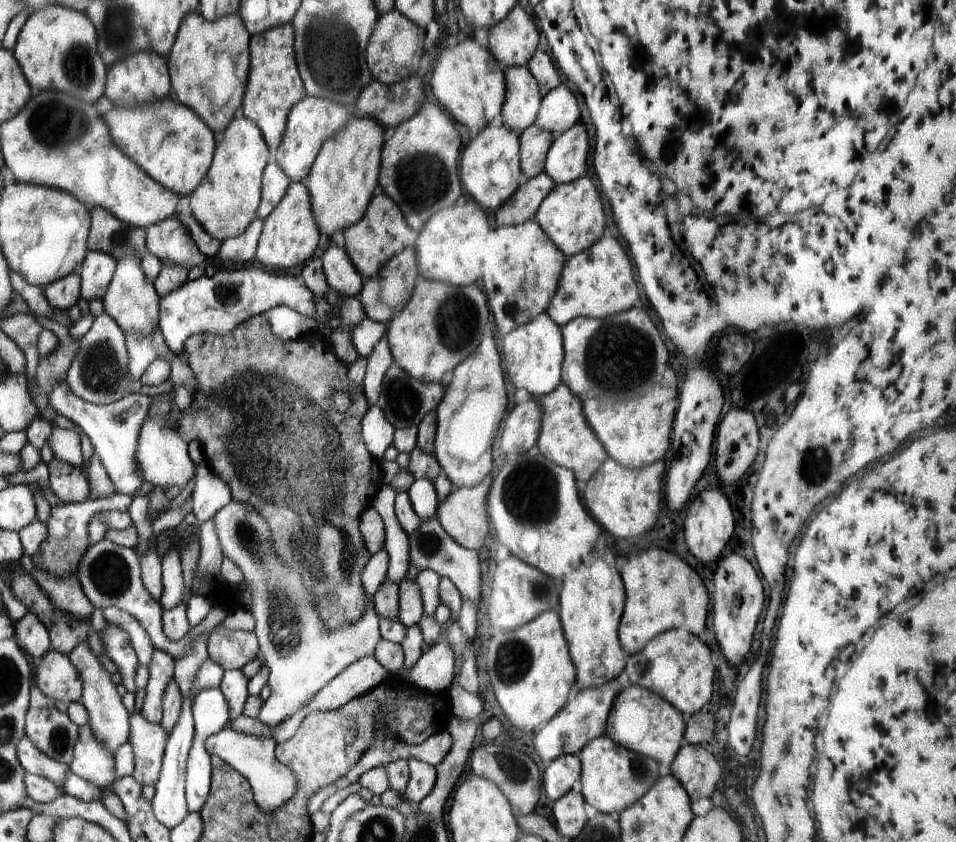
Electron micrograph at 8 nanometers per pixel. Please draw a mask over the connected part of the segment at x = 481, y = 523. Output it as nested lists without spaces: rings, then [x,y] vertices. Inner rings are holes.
[[[492,475],[477,485],[454,488],[453,491],[437,506],[437,519],[442,528],[458,543],[467,549],[479,550],[483,540],[492,534],[492,526],[487,513],[487,498],[493,481]]]

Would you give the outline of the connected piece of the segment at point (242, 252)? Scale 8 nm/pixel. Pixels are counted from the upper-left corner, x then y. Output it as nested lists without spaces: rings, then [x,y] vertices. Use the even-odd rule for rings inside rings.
[[[256,216],[240,236],[226,239],[218,249],[218,260],[238,262],[238,266],[243,265],[248,260],[255,260],[255,250],[258,246],[263,224],[264,220]]]

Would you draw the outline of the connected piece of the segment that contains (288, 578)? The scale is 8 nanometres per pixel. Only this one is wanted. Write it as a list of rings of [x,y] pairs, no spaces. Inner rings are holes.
[[[236,501],[229,502],[222,507],[213,518],[223,554],[229,556],[244,575],[246,591],[250,591],[252,602],[250,612],[255,620],[255,635],[259,642],[259,656],[268,666],[268,686],[271,688],[270,696],[263,701],[258,718],[262,724],[275,727],[296,711],[303,708],[311,698],[328,684],[342,670],[362,657],[375,656],[377,642],[381,639],[379,631],[379,616],[374,608],[373,596],[377,588],[387,579],[389,556],[385,549],[371,555],[362,575],[363,589],[369,596],[363,617],[353,623],[340,627],[335,631],[328,631],[320,620],[313,597],[305,589],[301,576],[296,571],[290,571],[274,550],[270,538],[270,527],[267,520],[256,510]]]

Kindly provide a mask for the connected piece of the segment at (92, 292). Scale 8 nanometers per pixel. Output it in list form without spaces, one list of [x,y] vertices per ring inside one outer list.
[[[90,251],[78,270],[82,275],[82,298],[103,300],[106,289],[117,271],[117,261],[108,253]]]

